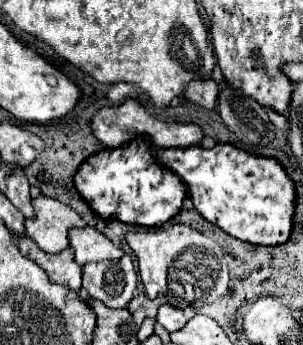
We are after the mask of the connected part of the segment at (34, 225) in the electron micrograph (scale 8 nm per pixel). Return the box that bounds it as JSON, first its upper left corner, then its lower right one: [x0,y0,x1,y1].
[25,195,83,253]

